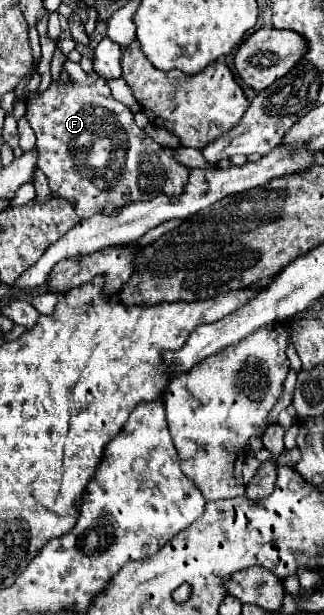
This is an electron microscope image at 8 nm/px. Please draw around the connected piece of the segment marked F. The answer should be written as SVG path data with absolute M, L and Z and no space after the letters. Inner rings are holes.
M69 59L63 63L61 73L67 73L69 81L63 83L59 79L45 91L29 93L25 113L25 119L37 135L37 167L45 173L51 191L71 201L81 219L161 193L169 197L183 195L189 169L137 127L129 107L113 99L105 79L95 71L85 73L79 63ZM121 133L125 133L125 139L117 139ZM145 165L147 185L137 185Z

